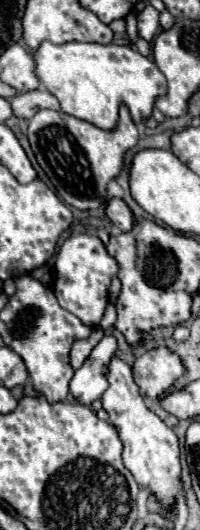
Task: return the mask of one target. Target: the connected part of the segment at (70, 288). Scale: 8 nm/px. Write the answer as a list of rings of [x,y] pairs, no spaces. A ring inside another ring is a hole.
[[[88,233],[70,235],[58,249],[56,255],[56,281],[54,295],[62,309],[76,315],[84,325],[98,327],[104,309],[108,305],[108,291],[114,277],[118,277],[118,261],[106,251],[104,243]]]

